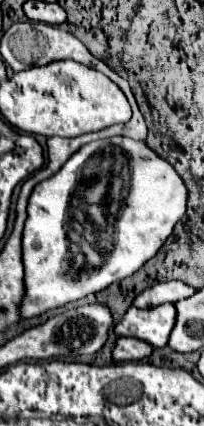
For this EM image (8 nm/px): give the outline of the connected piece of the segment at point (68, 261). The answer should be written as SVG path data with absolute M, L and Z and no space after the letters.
M109 138L109 140L97 140L91 142L87 146L83 146L79 152L75 152L69 162L65 162L65 166L61 166L61 170L57 174L53 174L51 178L39 182L33 188L33 194L29 196L29 206L27 206L27 220L23 226L23 236L21 236L21 246L23 246L23 266L25 266L25 294L21 298L21 302L17 304L19 308L19 316L21 318L33 318L39 316L47 310L53 308L61 308L69 302L81 300L87 294L95 294L103 288L107 288L109 284L123 280L131 274L135 274L149 258L153 258L157 254L157 250L165 244L165 240L169 238L169 234L173 232L173 226L177 224L177 220L185 214L185 202L187 202L187 188L181 180L181 176L173 170L173 166L169 162L165 162L163 158L159 158L151 148L147 148L145 142L135 142L131 138Z

